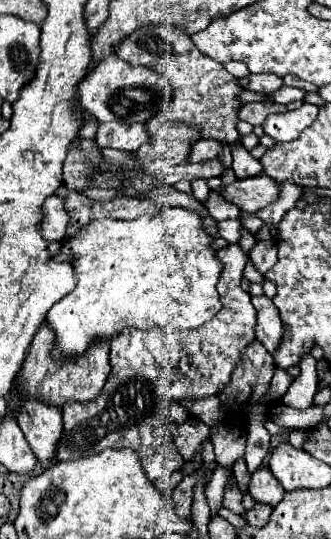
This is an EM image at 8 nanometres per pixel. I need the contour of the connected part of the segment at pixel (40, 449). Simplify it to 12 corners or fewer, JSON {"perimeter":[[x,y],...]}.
{"perimeter":[[23,401],[17,423],[43,467],[63,435],[57,407]]}

